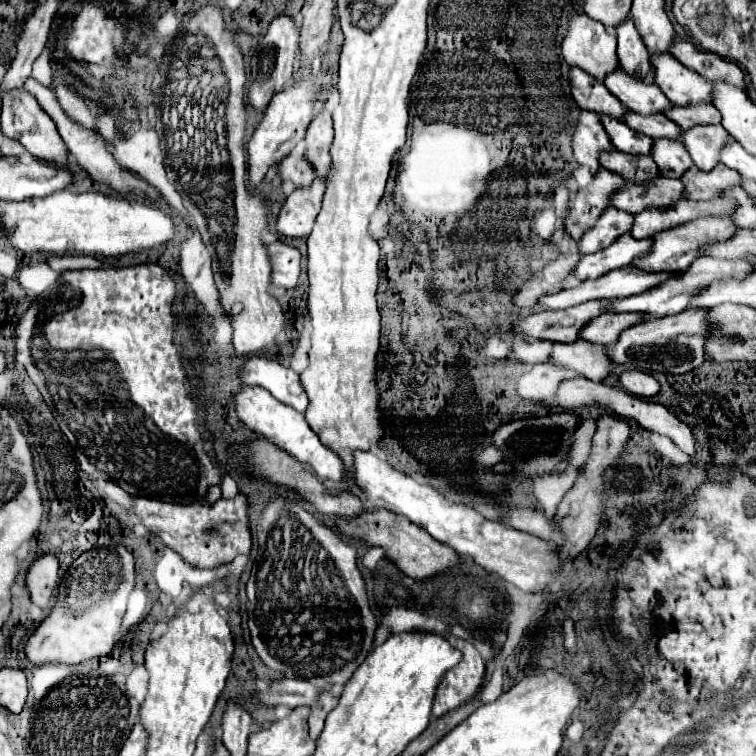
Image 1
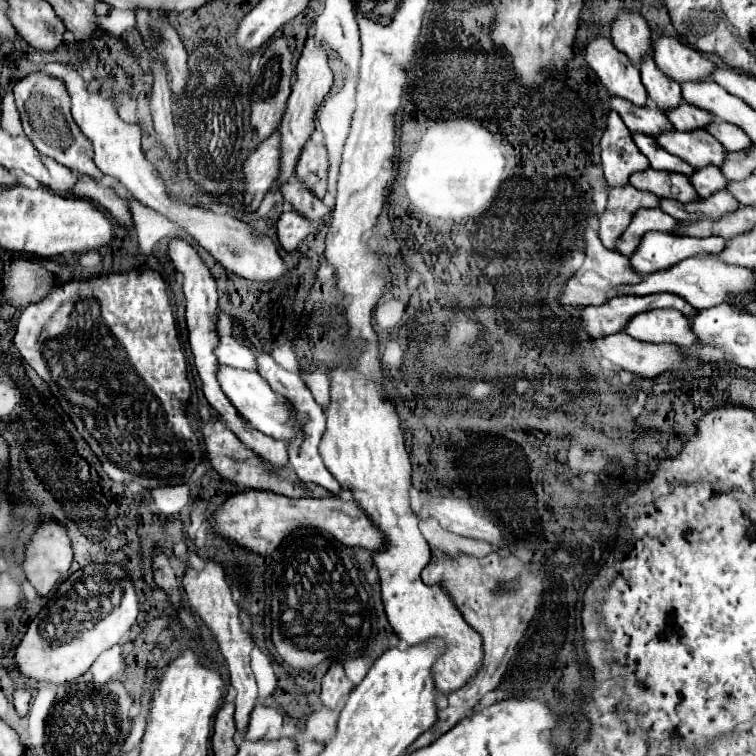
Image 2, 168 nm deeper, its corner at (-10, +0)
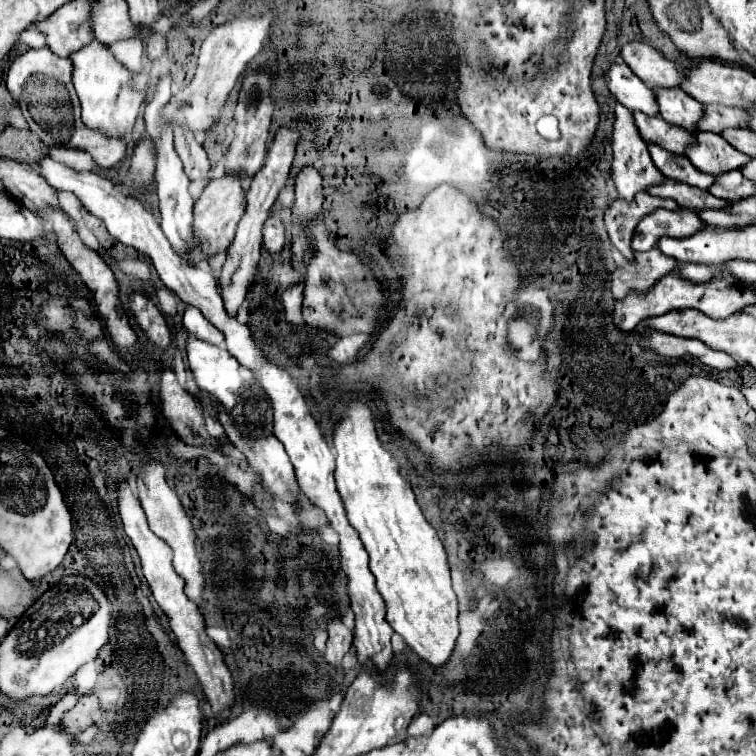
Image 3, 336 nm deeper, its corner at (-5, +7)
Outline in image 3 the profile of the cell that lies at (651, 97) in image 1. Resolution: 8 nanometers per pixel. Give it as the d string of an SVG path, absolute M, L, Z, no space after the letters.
M723 104L707 106L705 116L699 122L699 130L707 130L715 134L721 134L727 128L743 128L743 126L747 126L747 112Z

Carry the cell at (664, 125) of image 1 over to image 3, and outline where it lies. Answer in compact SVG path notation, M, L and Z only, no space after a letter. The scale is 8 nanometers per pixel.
M713 132L695 134L697 144L687 148L687 158L693 162L695 168L703 170L705 174L723 174L729 170L737 170L745 166L751 158L739 150L735 150L727 140Z

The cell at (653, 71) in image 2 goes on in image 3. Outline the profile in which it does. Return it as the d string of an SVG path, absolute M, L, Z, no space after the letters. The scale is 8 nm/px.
M655 90L657 94L657 104L661 110L661 118L677 124L677 126L685 126L685 130L691 130L693 134L697 134L699 130L695 130L695 122L699 122L699 118L703 118L703 104L697 102L695 98L691 98L687 92L683 90Z

